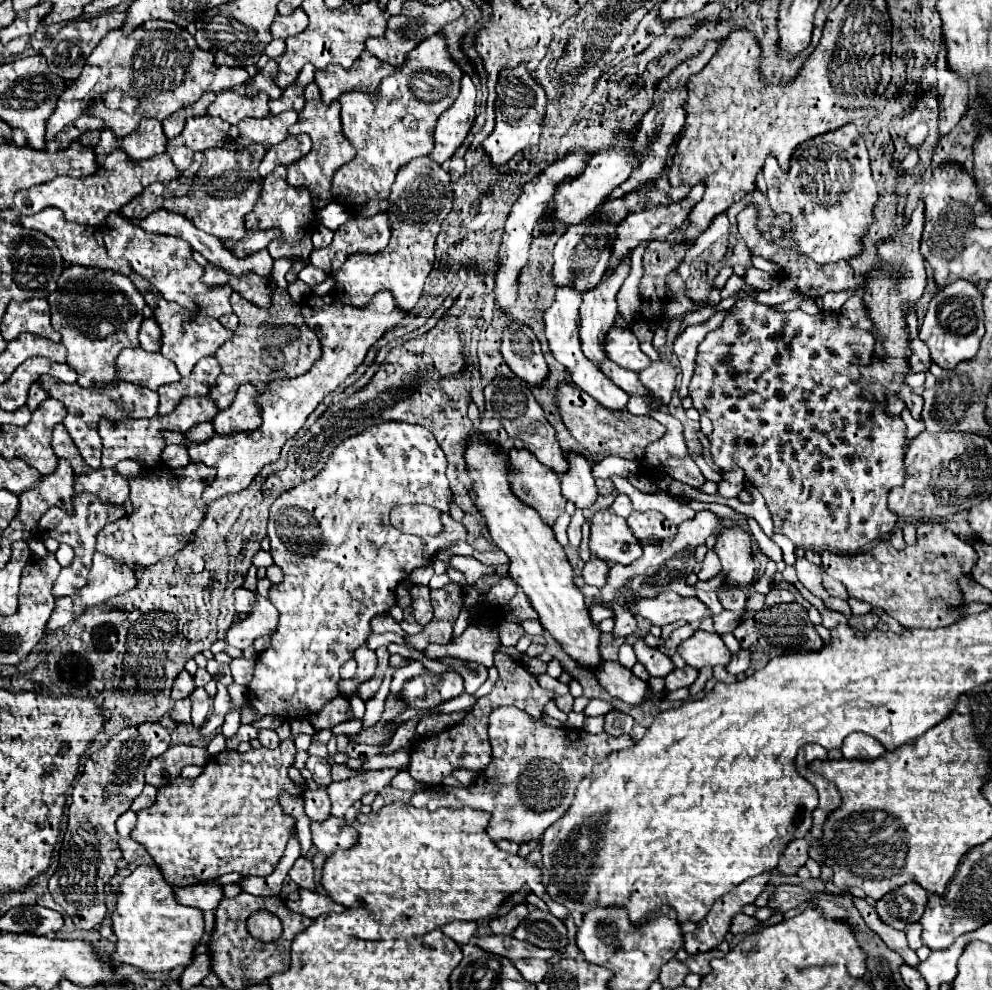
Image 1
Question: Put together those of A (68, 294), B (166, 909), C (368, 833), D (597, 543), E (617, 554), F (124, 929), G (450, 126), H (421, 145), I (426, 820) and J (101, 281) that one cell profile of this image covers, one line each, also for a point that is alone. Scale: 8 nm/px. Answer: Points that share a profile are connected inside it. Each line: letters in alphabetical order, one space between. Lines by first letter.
A J
B F
C I
D E
G
H

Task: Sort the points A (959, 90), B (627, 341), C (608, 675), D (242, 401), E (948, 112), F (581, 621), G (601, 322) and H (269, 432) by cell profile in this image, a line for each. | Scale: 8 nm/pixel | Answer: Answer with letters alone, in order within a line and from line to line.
A E
B
C
D
F
G
H

